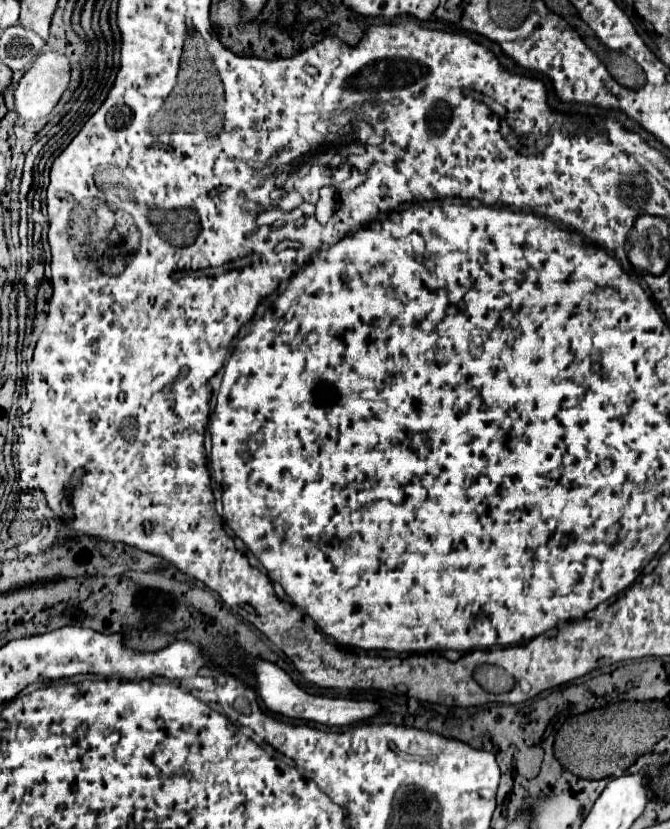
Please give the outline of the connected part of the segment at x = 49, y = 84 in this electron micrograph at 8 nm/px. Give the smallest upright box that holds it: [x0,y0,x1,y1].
[16,51,70,119]

